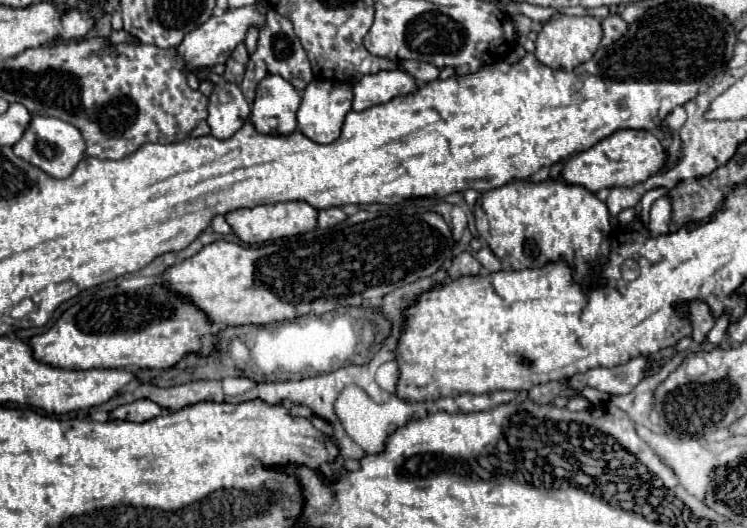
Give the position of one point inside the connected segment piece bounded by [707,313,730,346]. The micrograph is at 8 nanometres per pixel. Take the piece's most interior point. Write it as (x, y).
(716, 336)

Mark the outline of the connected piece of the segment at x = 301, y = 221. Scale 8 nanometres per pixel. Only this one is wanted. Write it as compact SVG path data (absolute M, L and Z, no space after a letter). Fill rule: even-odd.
M277 202L277 204L255 206L255 208L239 208L229 212L225 218L233 228L233 232L247 244L261 244L267 240L305 234L317 226L317 210L307 202Z

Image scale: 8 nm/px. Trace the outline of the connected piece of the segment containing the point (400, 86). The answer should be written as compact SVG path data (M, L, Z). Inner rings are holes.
M381 70L375 74L365 74L355 84L353 110L361 112L377 104L385 104L395 96L407 96L417 92L417 82L405 70Z

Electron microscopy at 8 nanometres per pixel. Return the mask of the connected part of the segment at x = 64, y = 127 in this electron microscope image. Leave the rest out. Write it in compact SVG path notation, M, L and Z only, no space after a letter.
M33 116L33 124L29 124L29 132L25 132L25 136L13 146L13 152L23 160L29 160L33 166L41 168L49 176L65 178L83 160L85 140L81 136L81 130L69 122L51 116Z

